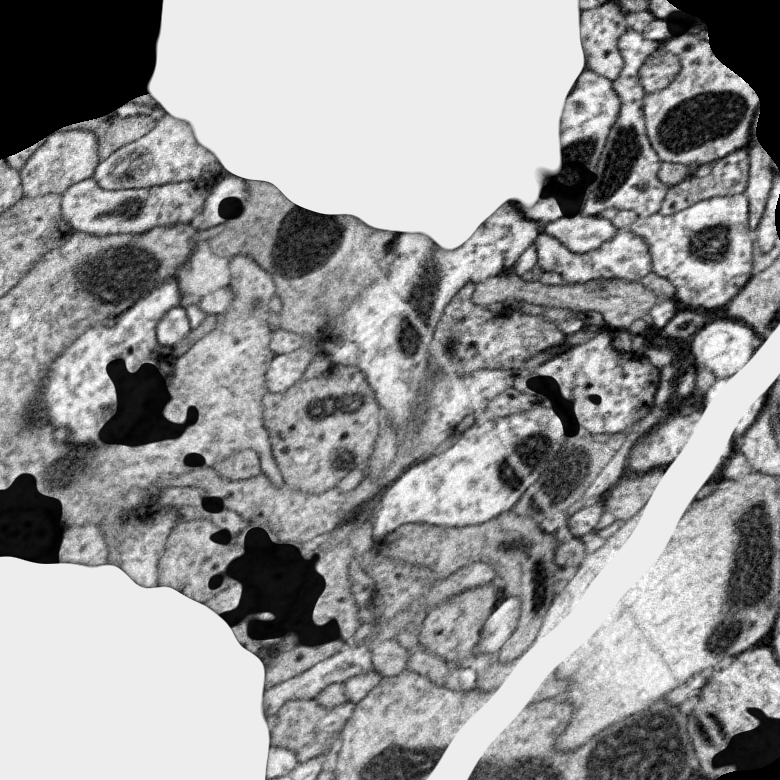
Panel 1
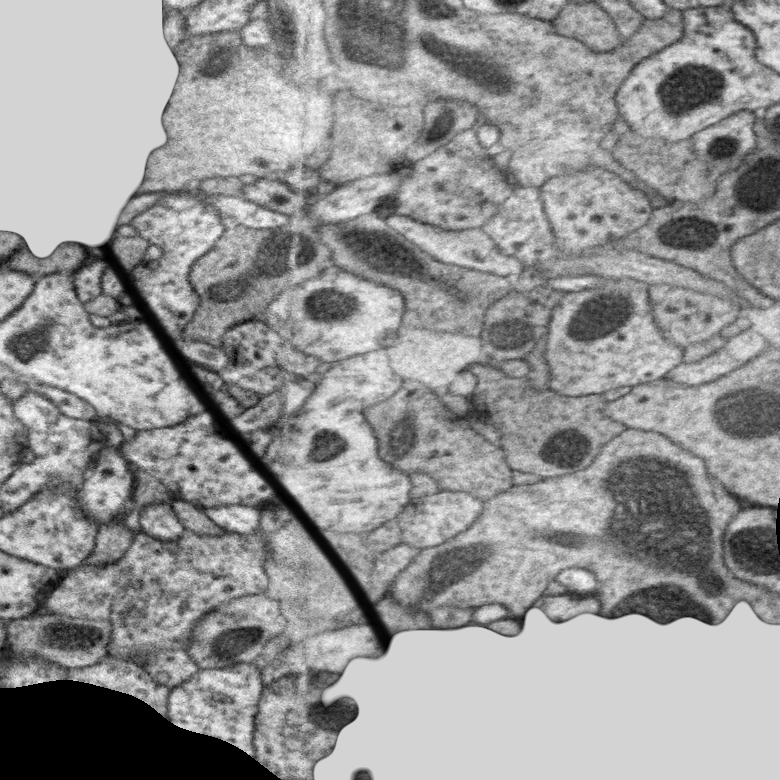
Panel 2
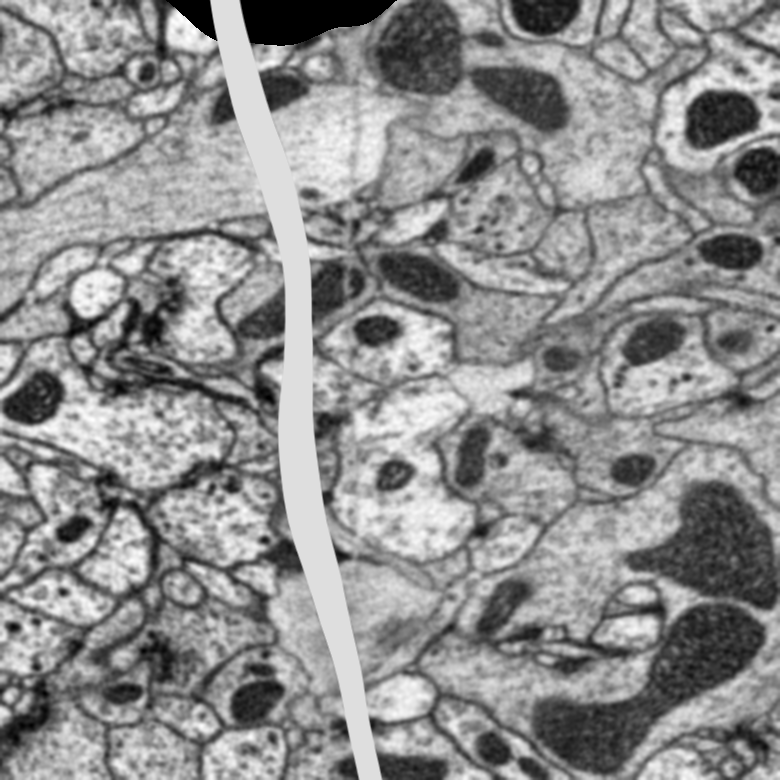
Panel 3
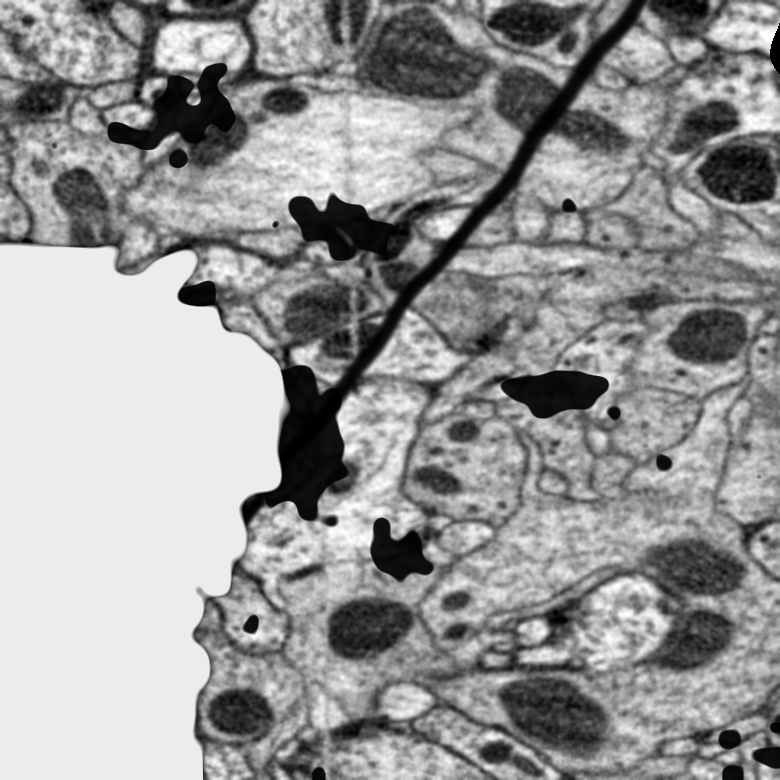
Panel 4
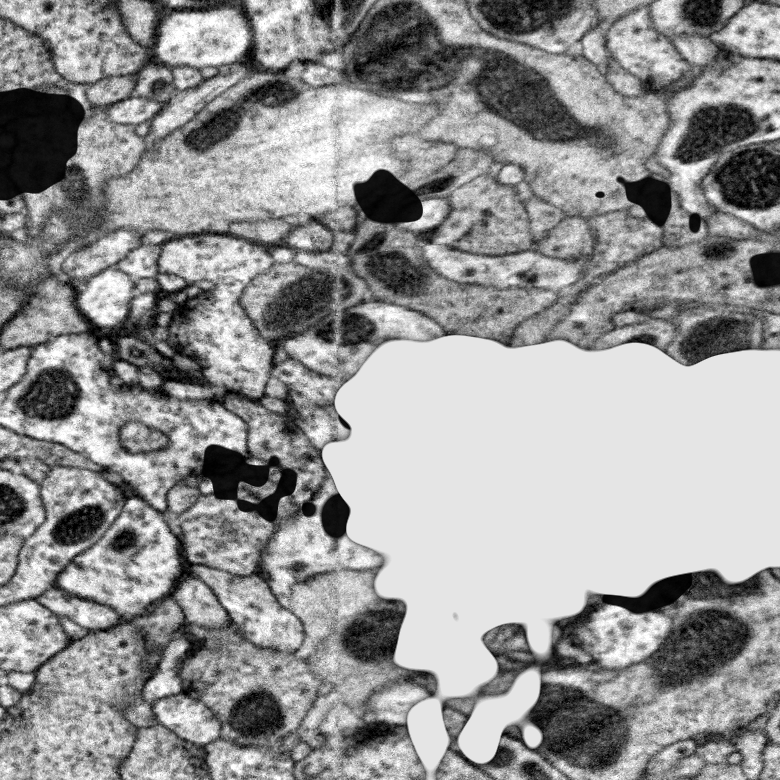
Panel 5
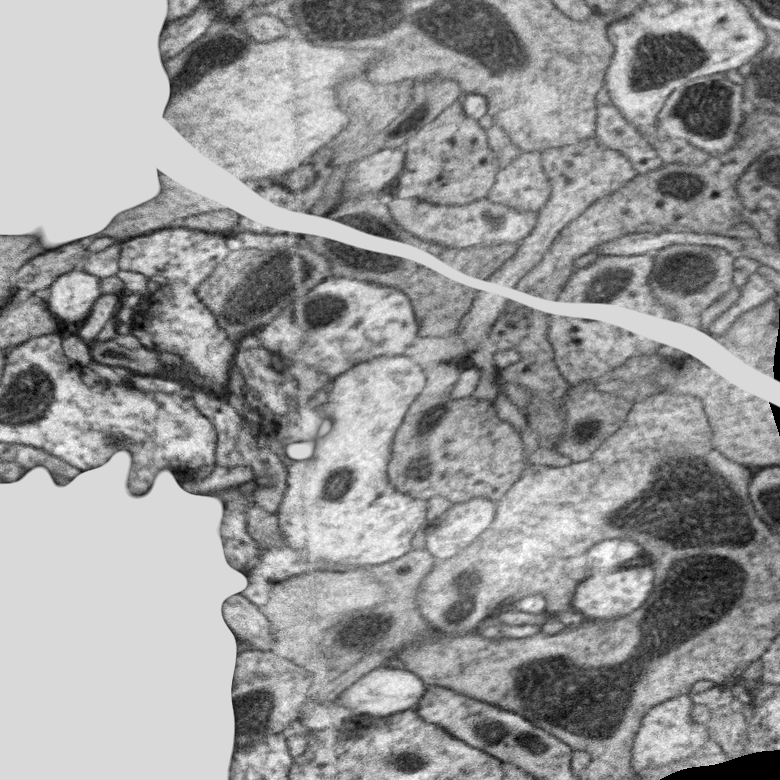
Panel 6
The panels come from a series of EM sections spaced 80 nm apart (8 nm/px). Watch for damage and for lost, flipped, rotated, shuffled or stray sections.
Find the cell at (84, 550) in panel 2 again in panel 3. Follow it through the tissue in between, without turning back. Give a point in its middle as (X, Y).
(59, 594)

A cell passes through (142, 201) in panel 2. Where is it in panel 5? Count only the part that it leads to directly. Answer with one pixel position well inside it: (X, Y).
(141, 263)

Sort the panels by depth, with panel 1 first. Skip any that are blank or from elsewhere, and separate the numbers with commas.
1, 4, 5, 6, 3, 2

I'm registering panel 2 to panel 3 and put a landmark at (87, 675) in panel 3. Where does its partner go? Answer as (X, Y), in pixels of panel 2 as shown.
(55, 617)

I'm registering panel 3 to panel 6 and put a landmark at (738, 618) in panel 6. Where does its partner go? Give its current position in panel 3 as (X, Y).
(749, 673)

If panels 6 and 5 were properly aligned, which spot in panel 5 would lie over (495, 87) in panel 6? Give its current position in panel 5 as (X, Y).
(536, 154)

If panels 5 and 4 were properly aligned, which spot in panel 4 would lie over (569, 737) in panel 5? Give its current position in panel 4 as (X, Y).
(563, 733)

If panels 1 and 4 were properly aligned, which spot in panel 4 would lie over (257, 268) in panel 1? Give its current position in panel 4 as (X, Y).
(425, 632)

